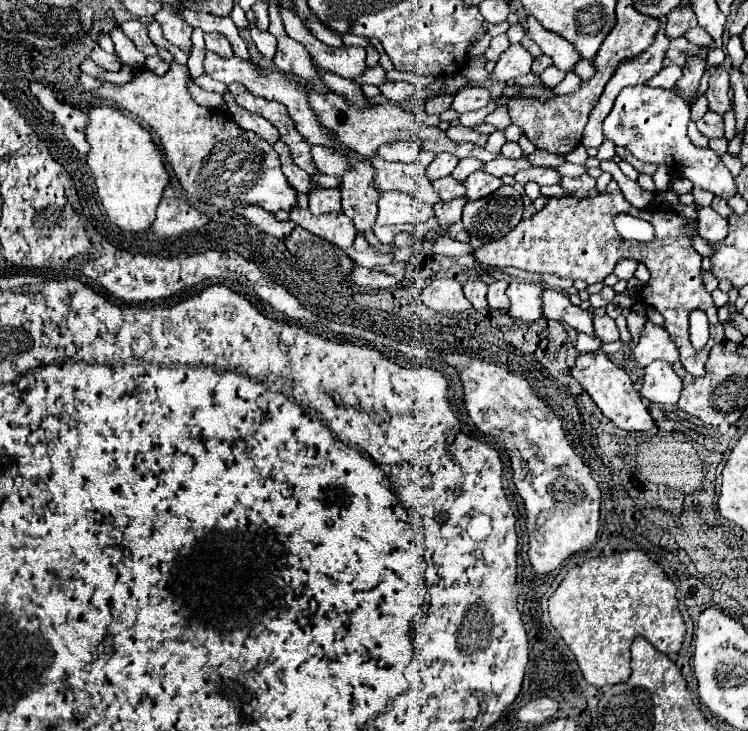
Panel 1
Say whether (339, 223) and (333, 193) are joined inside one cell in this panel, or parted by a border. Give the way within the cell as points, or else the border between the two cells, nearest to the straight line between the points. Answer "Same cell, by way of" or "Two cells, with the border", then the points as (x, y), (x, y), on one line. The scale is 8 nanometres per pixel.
Two cells, with the border (308, 208), (316, 216), (319, 216), (319, 214), (331, 214), (331, 212), (339, 214), (342, 211)

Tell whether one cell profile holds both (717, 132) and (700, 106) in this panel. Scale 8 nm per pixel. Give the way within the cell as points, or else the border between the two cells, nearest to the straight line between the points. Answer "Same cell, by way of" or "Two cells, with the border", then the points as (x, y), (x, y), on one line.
Two cells, with the border (696, 123), (697, 120), (699, 120), (699, 118), (702, 118), (705, 115), (705, 112), (708, 112), (709, 110)

